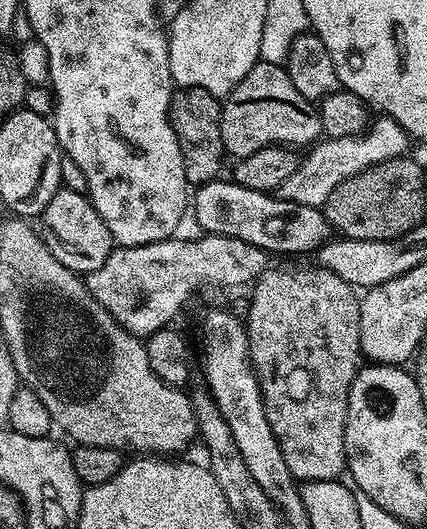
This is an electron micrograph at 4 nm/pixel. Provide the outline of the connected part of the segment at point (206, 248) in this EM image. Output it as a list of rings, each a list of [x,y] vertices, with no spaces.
[[[203,234],[200,237],[200,240],[168,238],[132,248],[116,247],[105,262],[105,266],[101,266],[86,277],[87,288],[123,329],[140,338],[146,338],[158,328],[168,327],[172,323],[171,319],[182,310],[183,303],[191,292],[197,291],[202,284],[212,284],[215,288],[235,288],[238,284],[251,286],[269,267],[268,253],[241,238],[210,234]]]

